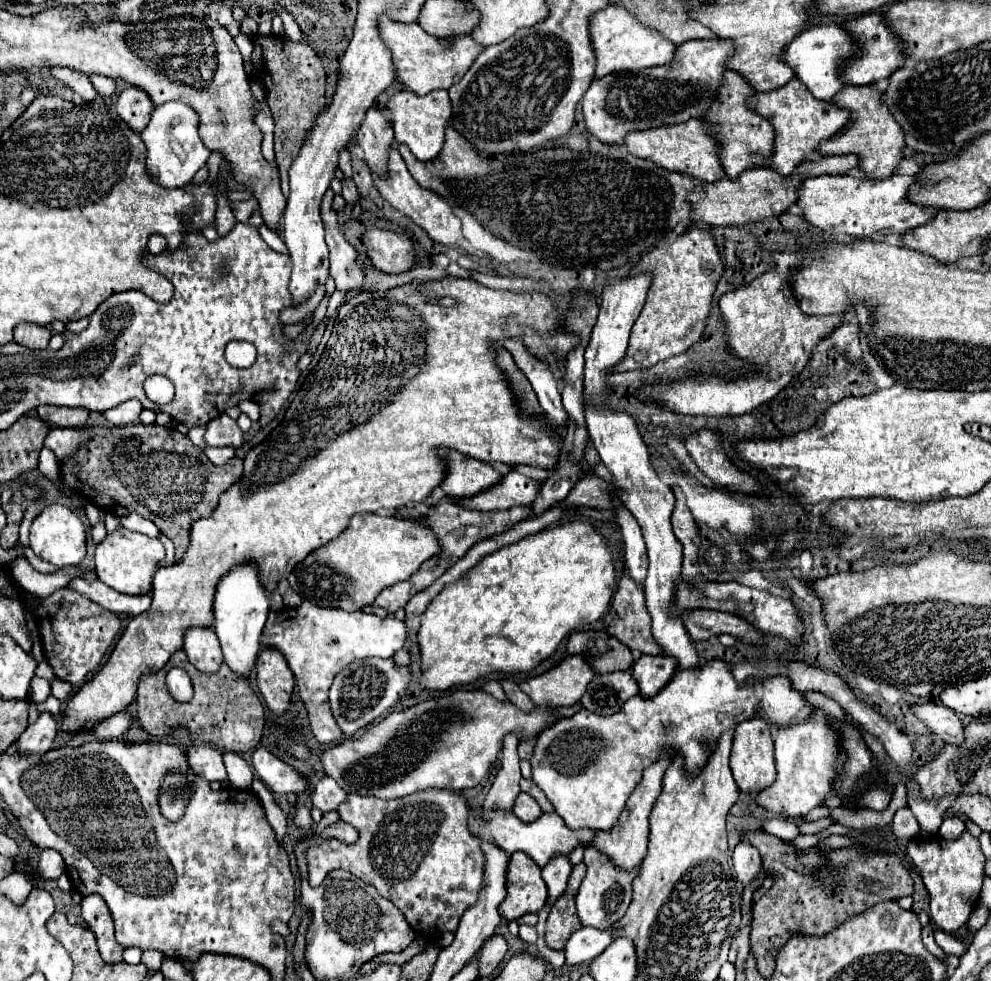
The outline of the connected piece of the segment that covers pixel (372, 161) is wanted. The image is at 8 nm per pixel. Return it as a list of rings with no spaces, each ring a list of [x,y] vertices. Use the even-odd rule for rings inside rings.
[[[371,107],[355,139],[361,145],[365,161],[371,167],[371,171],[379,177],[387,177],[389,151],[393,149],[393,129],[387,123],[383,111]]]

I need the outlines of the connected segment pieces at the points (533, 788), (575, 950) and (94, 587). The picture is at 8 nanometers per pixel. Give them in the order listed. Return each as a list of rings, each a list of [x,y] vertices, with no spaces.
[[[521,779],[521,791],[529,793],[529,795],[539,803],[539,807],[543,809],[543,813],[551,813],[551,811],[555,811],[553,805],[549,803],[549,799],[545,797],[545,793],[543,793],[531,779]]]
[[[581,927],[579,931],[575,931],[565,945],[565,965],[591,963],[613,941],[611,929],[613,927],[609,927],[605,931],[599,931],[593,927]]]
[[[73,579],[67,587],[73,587],[75,591],[91,597],[101,607],[115,611],[115,613],[127,613],[130,616],[137,616],[149,609],[152,601],[151,594],[131,596],[121,595],[113,591],[111,587],[103,585],[101,581],[85,581],[85,579]]]

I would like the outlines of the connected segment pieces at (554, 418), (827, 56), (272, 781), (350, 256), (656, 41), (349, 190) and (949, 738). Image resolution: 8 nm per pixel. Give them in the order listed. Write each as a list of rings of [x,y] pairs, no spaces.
[[[505,339],[503,347],[513,355],[515,365],[527,375],[527,379],[533,385],[533,391],[537,393],[539,403],[541,403],[543,411],[547,413],[547,417],[551,419],[551,423],[557,427],[567,427],[569,415],[563,409],[559,381],[555,379],[551,367],[543,359],[531,355],[529,349],[525,347],[525,343],[521,343],[521,339]]]
[[[837,23],[831,25],[817,25],[817,27],[809,27],[805,31],[801,31],[801,35],[797,35],[797,39],[793,39],[793,43],[789,43],[789,47],[785,47],[785,51],[781,53],[781,61],[787,63],[795,77],[817,97],[823,101],[831,101],[843,87],[841,77],[839,77],[839,65],[857,51],[857,43],[853,41],[853,37]]]
[[[255,751],[253,769],[273,793],[309,793],[309,781],[271,751]]]
[[[329,188],[323,197],[323,205],[321,205],[321,217],[325,223],[325,239],[327,239],[327,247],[331,253],[331,275],[337,283],[337,289],[355,291],[361,287],[365,273],[355,263],[355,259],[357,259],[355,247],[339,231],[337,213],[331,211],[334,196],[334,191]]]
[[[605,7],[597,13],[593,13],[593,19],[589,21],[589,39],[595,51],[595,79],[601,79],[609,75],[611,71],[633,71],[633,69],[645,69],[655,65],[665,65],[673,61],[675,45],[659,35],[657,31],[645,27],[639,23],[631,13],[627,13],[623,7]]]
[[[343,179],[343,199],[345,199],[345,203],[359,203],[359,193],[357,193],[357,187],[355,187],[355,183],[351,181],[351,179]]]
[[[927,703],[927,705],[911,705],[913,715],[923,721],[931,733],[939,735],[945,743],[961,743],[963,741],[963,723],[957,713],[951,709],[937,705],[937,703]]]

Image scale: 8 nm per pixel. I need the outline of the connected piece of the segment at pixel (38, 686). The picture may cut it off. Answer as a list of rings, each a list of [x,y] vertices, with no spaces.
[[[35,677],[31,681],[31,701],[35,703],[43,703],[51,693],[51,683],[47,679],[41,679],[41,677]]]

